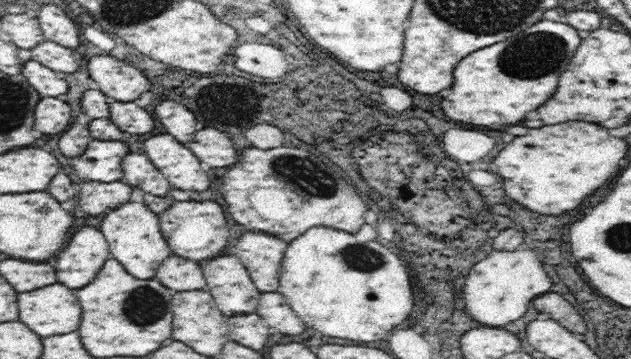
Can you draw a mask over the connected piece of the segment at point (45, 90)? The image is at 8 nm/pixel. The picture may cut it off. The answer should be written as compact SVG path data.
M34 59L24 63L22 75L40 93L40 97L56 97L56 99L62 97L64 99L68 93L68 83L64 81L64 77Z

